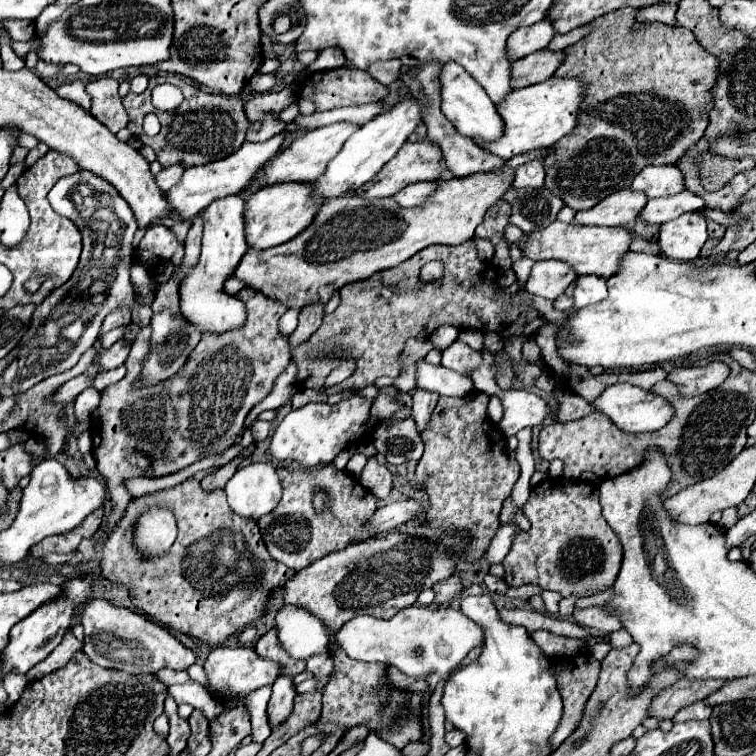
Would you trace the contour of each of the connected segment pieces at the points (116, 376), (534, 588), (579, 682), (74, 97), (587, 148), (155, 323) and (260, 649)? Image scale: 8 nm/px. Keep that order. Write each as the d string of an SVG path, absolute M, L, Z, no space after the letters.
M125 365L117 367L117 369L111 369L111 371L103 371L103 373L99 373L99 375L95 377L95 381L93 381L93 387L95 387L97 391L103 391L105 387L109 387L109 385L113 385L113 383L121 381L121 379L125 377L125 373L127 373Z
M523 585L521 587L515 588L515 587L509 587L508 591L506 592L506 595L509 597L514 598L522 598L525 600L528 600L534 595L541 594L543 589L537 585Z
M581 651L573 657L555 657L551 661L553 661L551 667L553 667L555 681L557 681L557 689L559 689L561 699L563 699L563 717L559 721L559 727L551 735L551 749L557 749L577 729L581 715L583 715L583 709L585 709L585 703L597 685L597 675L599 675L601 663L597 659L593 659L593 655L587 651Z
M71 81L71 83L61 85L61 87L57 89L57 95L63 97L63 99L69 99L69 101L73 101L73 103L77 103L77 105L83 107L85 111L91 109L91 97L87 95L83 81Z
M621 7L617 11L611 11L599 19L595 19L591 23L591 33L585 35L581 41L577 41L575 45L567 47L565 49L565 59L563 63L559 65L559 69L555 71L557 77L575 77L583 83L585 87L585 99L581 101L581 109L579 109L579 117L577 117L577 125L575 129L565 135L563 139L559 139L555 145L551 145L549 153L545 155L543 159L543 167L545 167L545 187L549 191L555 191L555 195L559 195L565 205L569 205L571 209L575 211L583 211L583 209L591 209L595 207L601 199L605 199L607 195L615 193L615 191L621 191L625 187L631 185L633 177L645 167L645 165L673 165L679 155L683 155L691 145L695 145L707 125L709 125L709 111L713 109L713 87L715 87L715 81L717 81L717 75L719 75L719 59L715 59L715 55L711 55L709 51L705 51L699 41L695 39L695 35L683 27L667 27L663 23L647 23L643 29L639 31L633 31L633 25L637 23L635 15L637 15L637 7Z
M167 309L161 311L159 315L153 315L151 329L153 329L151 353L143 359L143 369L135 381L135 385L139 385L139 387L151 387L151 385L157 385L157 383L173 377L185 365L189 353L195 349L195 345L201 339L201 333L189 321L185 321L181 315L173 317Z
M271 629L269 633L265 633L257 643L255 643L255 651L261 657L287 657L287 653L281 651L279 639L277 639L277 631Z

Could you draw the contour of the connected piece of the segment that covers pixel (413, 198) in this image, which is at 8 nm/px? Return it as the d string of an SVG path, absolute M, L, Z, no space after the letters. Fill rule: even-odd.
M433 181L411 183L411 185L403 187L401 191L397 191L393 195L393 199L401 207L417 207L417 205L423 205L431 197L431 193L435 193L435 189L437 189L437 183L433 183Z

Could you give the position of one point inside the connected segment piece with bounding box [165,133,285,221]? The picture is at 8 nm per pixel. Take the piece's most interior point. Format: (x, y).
(199, 186)

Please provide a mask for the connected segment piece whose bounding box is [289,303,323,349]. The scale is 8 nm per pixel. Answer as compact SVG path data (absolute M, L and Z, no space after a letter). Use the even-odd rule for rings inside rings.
M313 303L313 305L303 307L303 311L299 313L299 327L289 337L289 349L305 343L317 331L321 321L323 321L323 305L321 303Z

